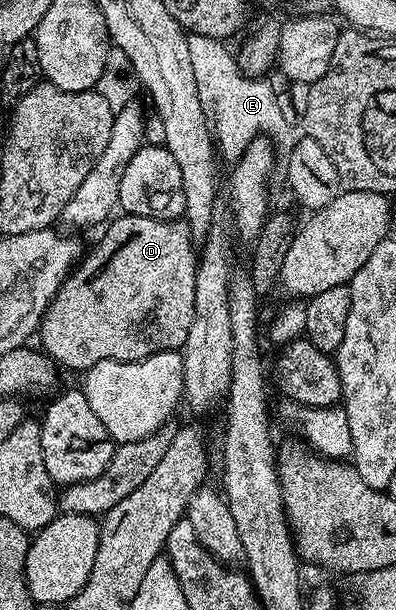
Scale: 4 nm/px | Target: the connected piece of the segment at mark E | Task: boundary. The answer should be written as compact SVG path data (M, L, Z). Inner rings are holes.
M187 35L191 67L199 93L207 97L211 106L214 140L222 158L237 160L256 136L264 135L273 141L276 152L287 157L295 140L290 120L283 115L276 102L268 78L246 77L238 67L237 58L227 49L225 41L210 36Z

